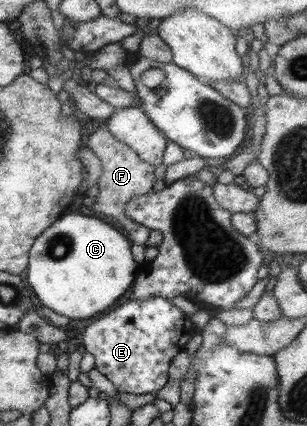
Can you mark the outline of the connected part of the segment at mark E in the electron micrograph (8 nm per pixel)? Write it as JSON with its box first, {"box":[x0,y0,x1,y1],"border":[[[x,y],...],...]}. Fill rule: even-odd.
{"box":[81,297,197,395],"border":[[[126,297],[121,307],[105,313],[85,327],[81,343],[94,358],[94,368],[101,372],[117,392],[143,395],[156,393],[167,383],[169,363],[184,350],[185,343],[197,333],[190,318],[162,297],[145,300]]]}

